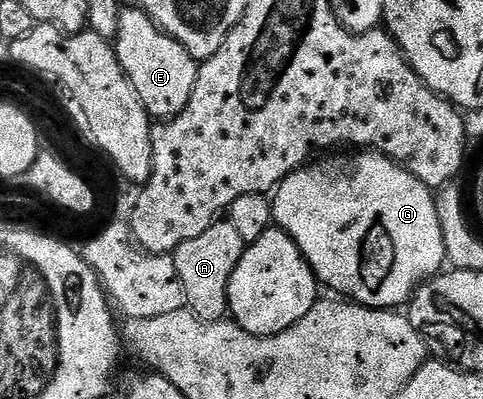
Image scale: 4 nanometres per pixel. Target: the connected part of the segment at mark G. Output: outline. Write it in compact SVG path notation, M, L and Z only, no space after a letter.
M364 149L359 153L344 153L341 155L344 155L341 159L324 159L321 163L316 163L317 161L309 162L307 165L299 167L294 173L287 175L280 182L271 196L272 217L275 226L279 230L285 231L296 242L317 280L323 286L325 283L332 290L329 292L335 293L345 300L361 303L364 307L403 308L411 300L417 287L433 278L446 263L446 245L443 244L442 225L439 224L438 209L436 208L437 196L434 194L433 188L428 187L422 181L418 181L418 177L414 177L414 173L410 173L399 163L395 163L393 159L387 159L385 155L379 155L376 151Z

